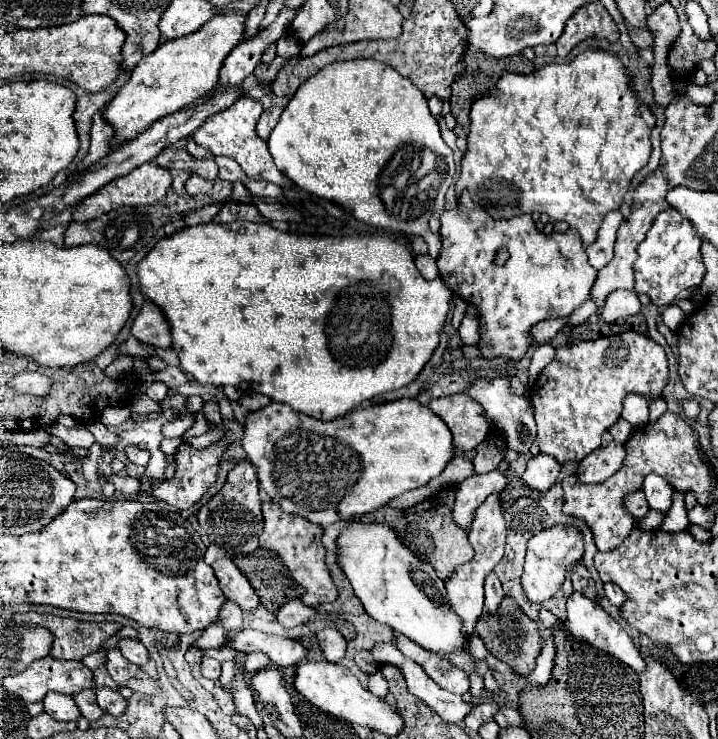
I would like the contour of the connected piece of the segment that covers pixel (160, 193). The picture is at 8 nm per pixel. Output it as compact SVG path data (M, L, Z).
M147 162L147 164L141 164L137 166L133 172L129 172L127 176L121 176L113 182L109 182L107 186L103 186L101 190L97 190L95 194L91 194L89 198L81 200L75 208L73 208L73 220L75 222L89 222L113 208L119 208L119 206L147 206L147 204L155 204L159 200L165 198L167 190L171 188L171 172L167 168L161 168L153 162Z

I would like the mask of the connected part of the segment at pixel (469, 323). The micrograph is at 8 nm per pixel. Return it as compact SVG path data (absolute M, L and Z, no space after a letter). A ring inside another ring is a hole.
M469 312L463 314L461 326L459 326L459 336L461 336L461 342L465 342L465 346L477 344L479 338L481 338L481 334L479 334L479 320L475 316L471 316Z

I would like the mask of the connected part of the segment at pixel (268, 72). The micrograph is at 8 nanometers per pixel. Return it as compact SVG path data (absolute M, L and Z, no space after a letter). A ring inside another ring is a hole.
M275 56L275 60L269 62L269 64L259 62L259 64L257 64L257 70L255 70L255 76L257 76L261 82L269 82L269 84L271 84L271 82L275 80L279 68L281 68L285 62L287 62L287 60L281 58L281 56Z

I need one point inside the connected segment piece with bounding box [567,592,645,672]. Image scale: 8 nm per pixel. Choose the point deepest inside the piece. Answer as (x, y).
(588, 622)

